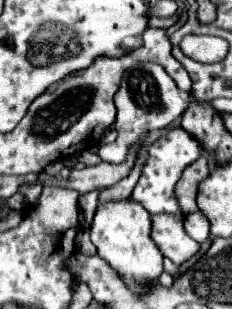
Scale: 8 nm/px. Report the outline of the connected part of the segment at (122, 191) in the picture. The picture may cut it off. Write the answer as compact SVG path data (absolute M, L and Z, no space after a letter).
M145 146L141 148L139 158L137 158L137 164L135 164L135 168L131 170L131 174L129 174L123 182L119 182L119 184L115 184L115 186L107 188L107 190L99 196L99 200L101 200L101 202L105 202L105 200L113 200L113 198L127 198L127 196L133 192L133 188L135 188L135 184L137 184L137 180L139 180L139 176L141 176L141 166L143 166L143 150L145 150Z

